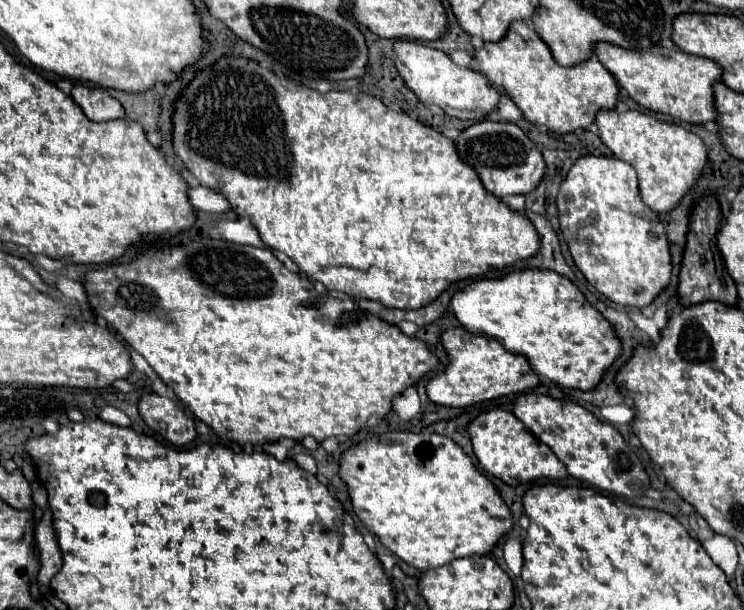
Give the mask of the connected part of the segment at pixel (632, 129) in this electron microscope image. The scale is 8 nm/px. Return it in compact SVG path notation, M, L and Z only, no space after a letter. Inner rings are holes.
M599 110L595 116L599 138L603 144L623 162L631 164L637 172L639 196L657 214L675 208L683 194L695 184L701 168L707 164L707 150L699 136L671 124L659 122L657 118L639 110Z

